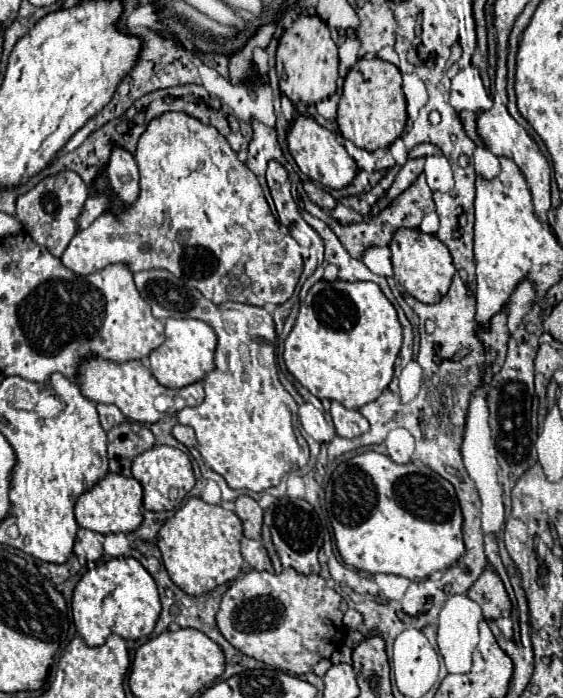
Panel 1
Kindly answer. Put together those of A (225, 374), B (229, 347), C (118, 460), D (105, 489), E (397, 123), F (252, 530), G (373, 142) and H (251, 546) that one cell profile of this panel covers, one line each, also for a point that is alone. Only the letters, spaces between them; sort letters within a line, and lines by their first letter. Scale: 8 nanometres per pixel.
A B
C
D
E G
F
H

